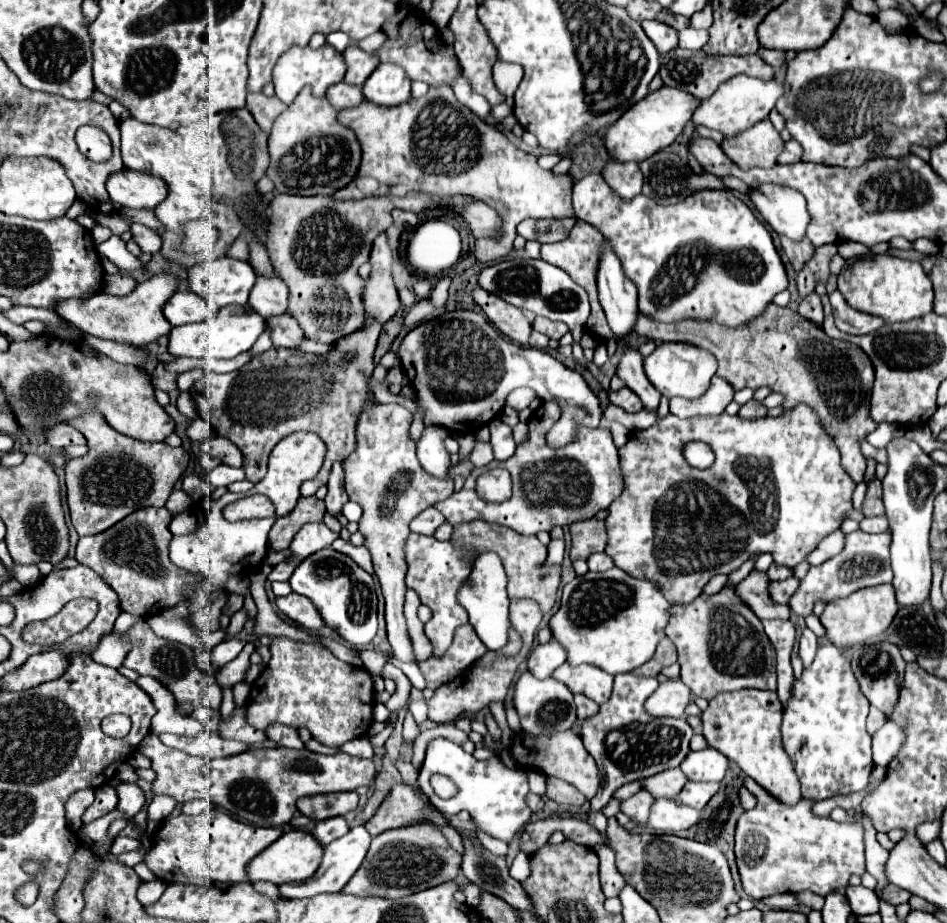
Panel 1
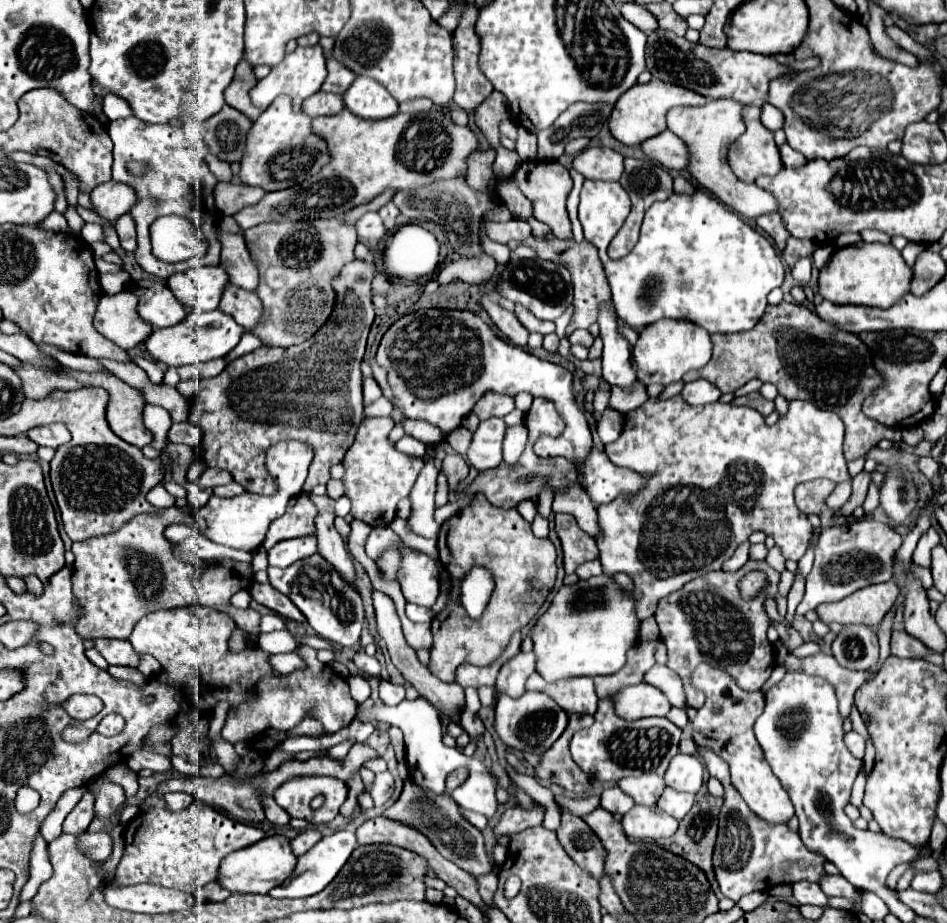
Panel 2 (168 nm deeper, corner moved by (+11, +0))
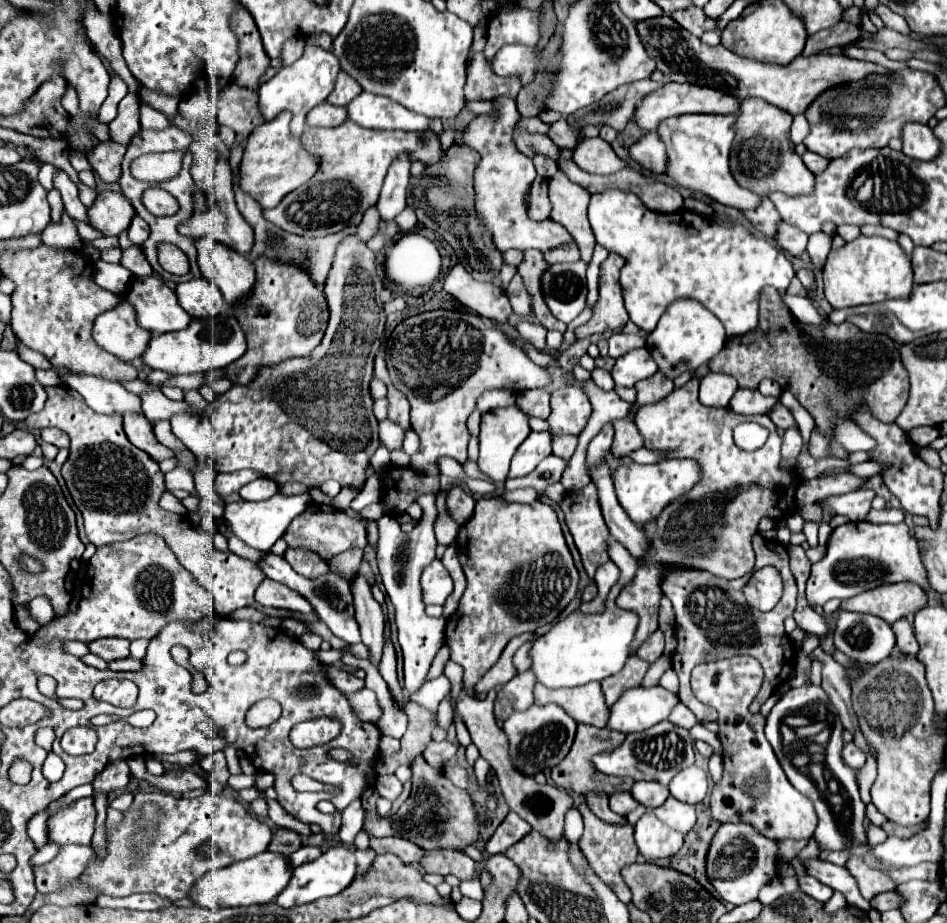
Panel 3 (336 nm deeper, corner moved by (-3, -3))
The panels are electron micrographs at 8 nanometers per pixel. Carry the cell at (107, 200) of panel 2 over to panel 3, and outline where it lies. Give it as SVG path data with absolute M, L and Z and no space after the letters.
M101 191L87 209L91 225L105 235L119 235L135 217L135 209L121 191Z

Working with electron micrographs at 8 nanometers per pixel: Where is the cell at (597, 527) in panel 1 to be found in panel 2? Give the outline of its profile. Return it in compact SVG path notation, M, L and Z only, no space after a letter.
M555 514L555 530L563 544L565 572L573 574L579 564L595 560L599 556L597 542L583 532L571 514Z

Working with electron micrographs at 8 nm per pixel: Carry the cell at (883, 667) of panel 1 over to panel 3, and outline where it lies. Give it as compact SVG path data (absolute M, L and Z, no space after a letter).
M841 609L833 639L837 651L845 653L851 661L865 665L887 659L895 647L895 633L883 619Z

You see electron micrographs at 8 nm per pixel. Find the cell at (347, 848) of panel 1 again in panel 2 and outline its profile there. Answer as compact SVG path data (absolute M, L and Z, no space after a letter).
M337 830L329 836L323 836L307 854L297 858L297 866L295 866L293 874L281 886L273 888L269 894L273 898L305 898L305 896L313 896L313 894L321 892L337 876L337 872L343 868L343 864L349 860L355 846L357 846L357 838L351 830Z

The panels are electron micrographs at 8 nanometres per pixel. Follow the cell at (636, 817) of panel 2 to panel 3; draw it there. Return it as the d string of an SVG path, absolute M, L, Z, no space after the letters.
M647 811L635 825L635 843L639 853L649 859L675 855L685 841L685 835L663 825L651 811Z

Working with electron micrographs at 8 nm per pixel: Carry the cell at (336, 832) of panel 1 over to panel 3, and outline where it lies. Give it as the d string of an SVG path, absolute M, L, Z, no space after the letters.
M303 845L303 847L299 847L299 849L289 857L289 863L291 863L293 867L297 867L297 865L303 865L303 863L307 863L307 861L317 859L319 855L321 855L321 849L319 849L319 847L315 847L315 845Z

